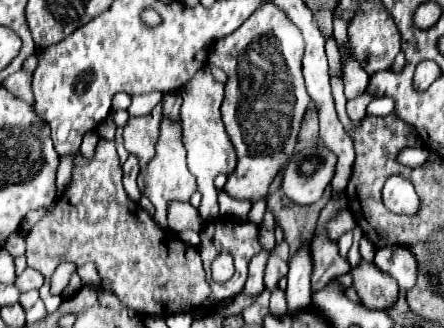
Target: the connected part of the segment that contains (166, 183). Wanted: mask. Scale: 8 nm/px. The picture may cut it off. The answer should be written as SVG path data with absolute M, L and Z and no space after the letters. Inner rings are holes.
M167 115L163 117L163 127L161 127L161 137L159 137L159 147L155 153L155 159L141 169L139 173L139 189L145 197L149 197L155 205L155 223L163 229L167 229L167 203L177 199L177 201L189 201L191 195L197 191L197 179L189 173L187 163L185 163L185 147L181 143L181 121L171 123Z

